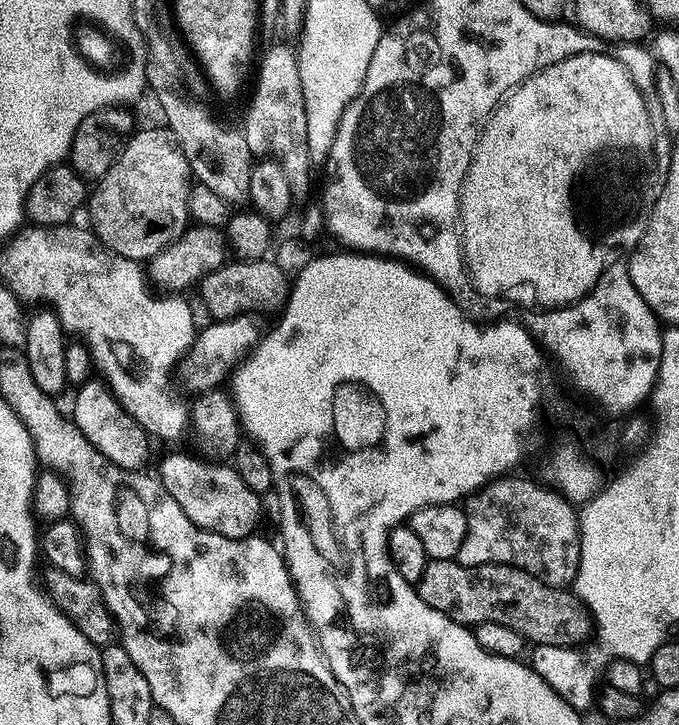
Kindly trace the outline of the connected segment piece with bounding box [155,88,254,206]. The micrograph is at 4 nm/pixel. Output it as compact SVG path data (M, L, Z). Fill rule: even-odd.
M160 88L160 97L155 103L164 115L163 123L176 140L176 145L188 163L189 173L195 183L210 186L214 194L226 198L233 206L240 206L248 200L249 180L252 172L254 157L246 146L243 135L239 131L231 132L224 124L219 124L212 117L212 112L199 99L180 100L180 96L172 96L168 88Z

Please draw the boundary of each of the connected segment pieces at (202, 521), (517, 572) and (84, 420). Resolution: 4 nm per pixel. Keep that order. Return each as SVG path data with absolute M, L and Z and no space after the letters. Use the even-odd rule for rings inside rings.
M172 452L169 456L161 458L158 479L160 485L166 490L166 494L170 494L170 498L174 498L174 502L178 502L178 506L182 506L182 514L186 514L186 518L190 518L190 522L194 522L194 526L198 526L202 530L210 530L214 534L222 534L226 538L242 540L257 531L256 523L260 520L261 497L254 490L250 490L250 486L246 486L246 482L242 482L235 467L228 465L227 468L224 465L227 463L216 463L220 464L207 464L206 461L199 460L196 456L187 456L184 452Z
M428 560L414 589L426 606L454 622L465 626L499 622L501 626L510 626L510 630L518 630L525 641L536 646L576 646L590 632L585 613L577 607L571 595L567 596L567 591L551 588L526 574L523 568L512 568L508 564L467 568L455 560Z
M93 378L75 389L76 405L70 411L71 419L82 430L82 434L90 443L114 466L125 468L131 472L143 469L148 460L148 443L150 437L142 426L122 405L103 379Z

